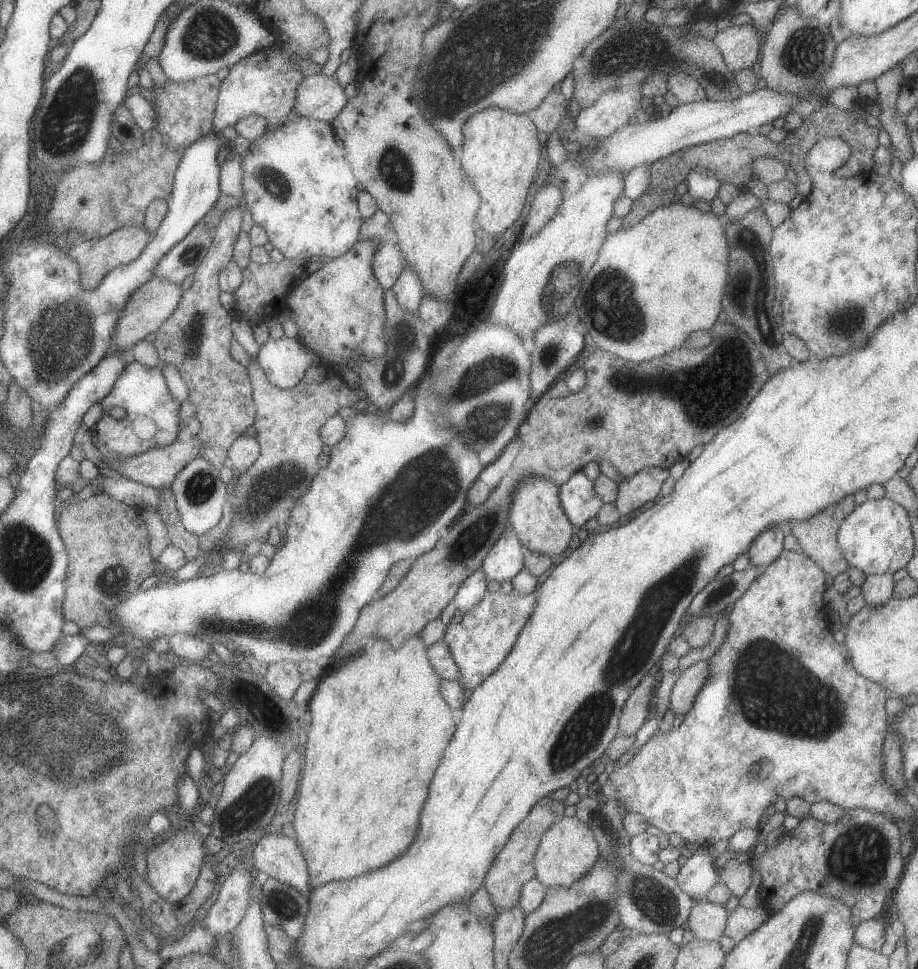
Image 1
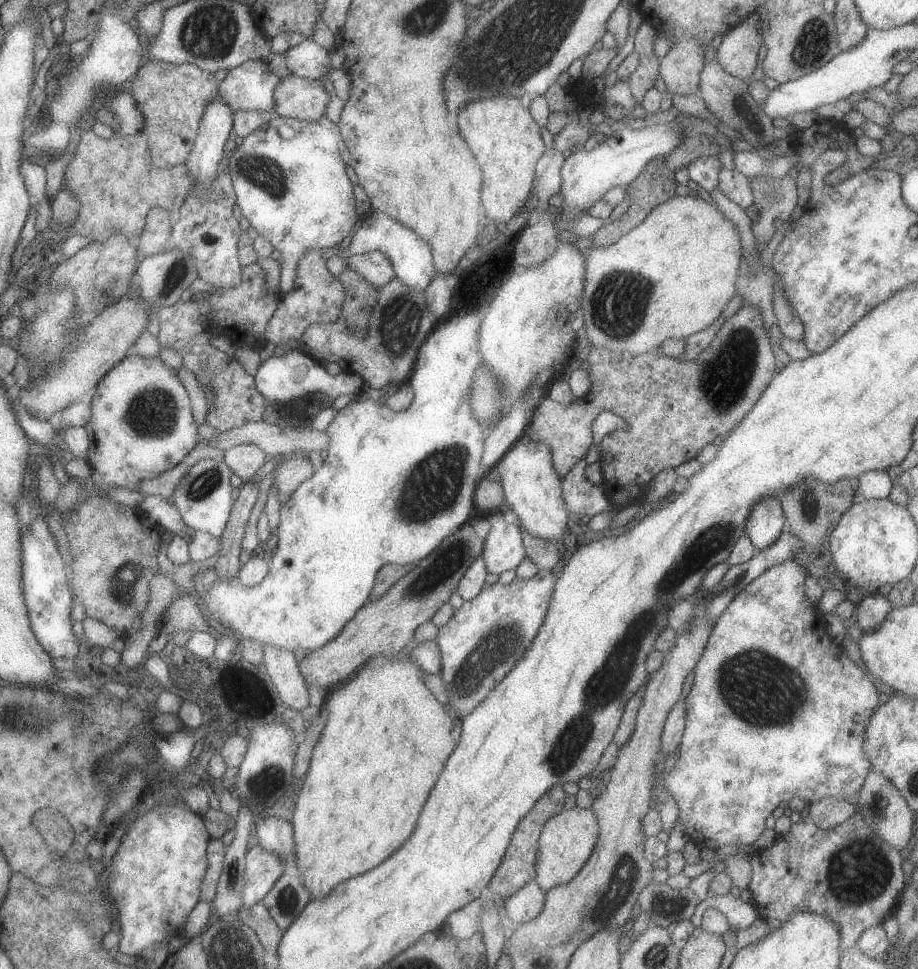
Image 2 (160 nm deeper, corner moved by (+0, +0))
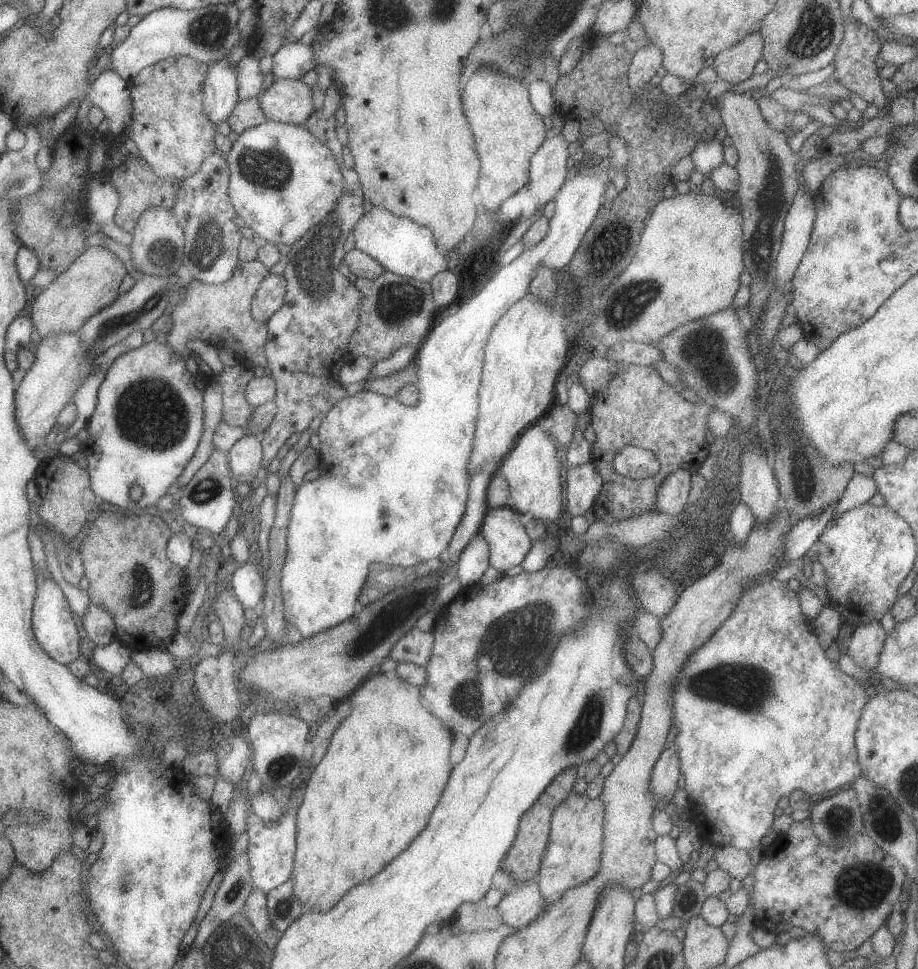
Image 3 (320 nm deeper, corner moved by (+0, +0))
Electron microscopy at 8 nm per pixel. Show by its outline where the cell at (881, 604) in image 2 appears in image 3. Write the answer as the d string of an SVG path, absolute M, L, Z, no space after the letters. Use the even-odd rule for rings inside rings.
M880 621L867 622L851 634L847 653L862 670L876 670L886 639L887 633Z

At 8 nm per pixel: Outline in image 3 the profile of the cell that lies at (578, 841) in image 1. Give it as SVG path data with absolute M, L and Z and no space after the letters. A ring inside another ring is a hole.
M572 792L551 818L551 836L539 868L539 889L548 903L559 901L569 888L592 880L600 868L605 833L605 808L601 798Z

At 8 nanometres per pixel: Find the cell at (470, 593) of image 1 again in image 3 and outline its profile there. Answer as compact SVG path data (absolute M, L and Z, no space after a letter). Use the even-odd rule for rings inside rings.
M478 534L459 556L457 579L463 588L480 584L482 575L491 566L489 563L488 543L482 534Z

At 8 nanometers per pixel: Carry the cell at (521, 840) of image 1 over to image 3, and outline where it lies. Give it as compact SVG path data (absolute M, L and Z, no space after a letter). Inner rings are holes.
M570 767L562 771L546 787L538 800L522 815L519 831L505 856L503 870L508 872L516 882L529 882L535 872L538 872L545 848L551 836L551 818L556 807L563 803L573 791L572 787L577 781L577 768Z

